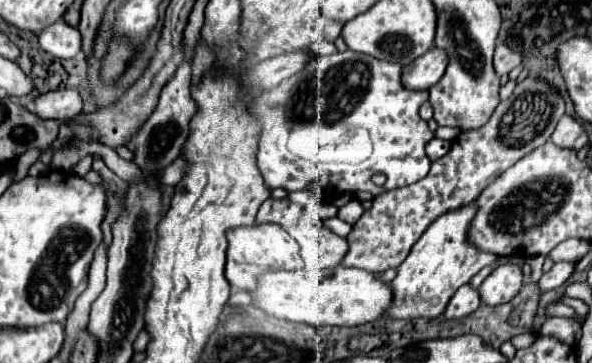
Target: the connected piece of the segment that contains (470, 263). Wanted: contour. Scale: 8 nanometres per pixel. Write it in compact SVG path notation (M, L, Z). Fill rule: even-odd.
M470 202L468 206L462 206L460 210L452 210L436 222L420 236L420 240L412 246L408 258L398 268L398 276L390 282L394 290L394 304L388 312L390 318L436 318L440 316L452 294L468 284L472 276L476 276L484 266L492 264L496 260L494 254L478 250L468 240L470 224L476 216L476 202Z

